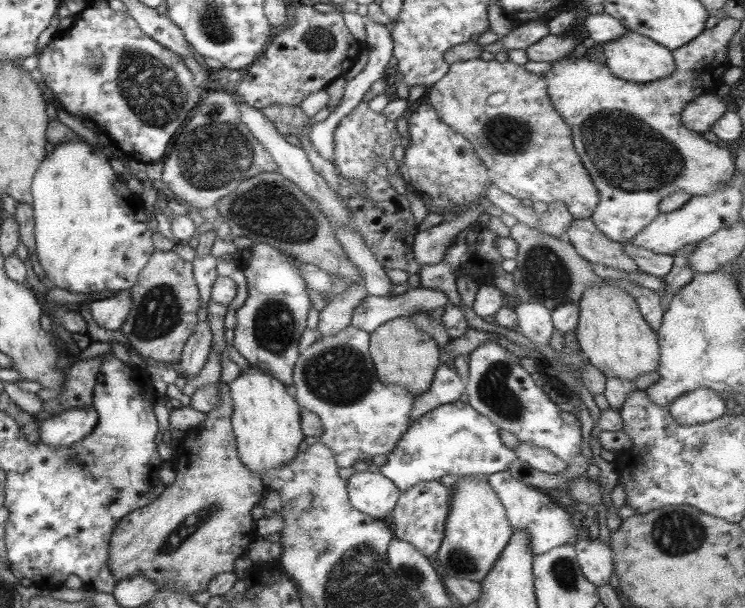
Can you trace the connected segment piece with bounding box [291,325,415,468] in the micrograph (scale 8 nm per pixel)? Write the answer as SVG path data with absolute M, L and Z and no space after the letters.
M347 325L337 334L316 338L311 346L298 355L293 366L292 395L300 408L311 410L321 420L322 433L318 442L333 452L337 468L347 468L357 460L365 461L365 458L391 452L408 427L409 410L415 396L399 385L381 385L377 381L368 352L369 335L364 330Z

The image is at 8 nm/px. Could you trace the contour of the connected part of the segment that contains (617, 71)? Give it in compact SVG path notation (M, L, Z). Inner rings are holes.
M625 29L625 33L614 41L603 44L602 50L605 55L604 64L610 70L610 73L618 79L625 79L627 82L657 81L667 77L675 69L672 51L629 29Z

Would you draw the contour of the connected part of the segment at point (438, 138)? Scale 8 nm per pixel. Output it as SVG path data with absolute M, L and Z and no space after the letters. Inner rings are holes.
M421 103L419 104L413 111L411 110L411 114L406 119L407 127L408 127L408 135L409 135L409 145L404 148L404 154L402 158L402 163L400 166L398 166L398 171L401 174L401 177L405 181L405 187L406 185L409 185L409 189L405 189L406 193L413 194L415 196L419 196L419 193L424 193L430 198L430 205L427 205L427 213L435 213L435 209L439 211L439 209L451 209L451 208L467 208L471 207L473 204L477 204L477 199L479 197L485 196L485 187L489 185L489 183L493 184L491 180L489 180L489 170L487 170L487 166L481 162L477 158L477 154L475 154L475 150L473 150L473 147L471 144L469 144L469 141L465 140L461 134L459 134L455 130L451 130L449 126L447 126L444 122L441 122L441 119L437 116L435 110L433 110L433 107L429 103Z

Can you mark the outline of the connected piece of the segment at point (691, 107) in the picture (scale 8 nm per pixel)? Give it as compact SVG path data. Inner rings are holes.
M699 94L697 98L685 102L679 119L681 125L696 133L709 131L709 126L727 110L725 103L713 94Z

